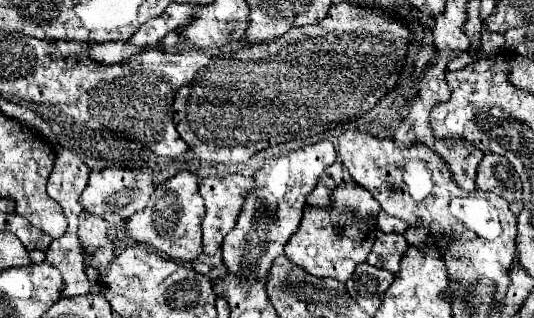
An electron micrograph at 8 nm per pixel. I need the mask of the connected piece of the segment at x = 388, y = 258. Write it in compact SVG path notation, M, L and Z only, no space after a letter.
M372 216L372 224L374 224L374 230L376 230L376 242L374 242L374 248L368 254L366 262L372 264L372 266L386 268L386 270L396 274L396 270L400 268L400 258L402 258L404 250L408 248L408 242L404 240L402 234L380 232L376 228L376 216Z

